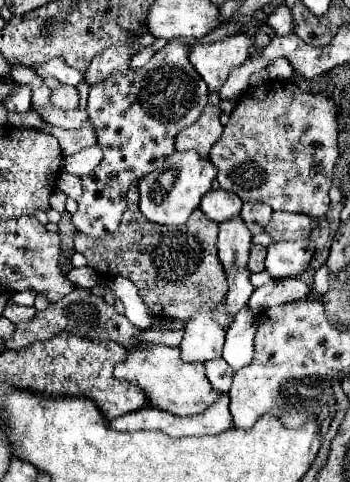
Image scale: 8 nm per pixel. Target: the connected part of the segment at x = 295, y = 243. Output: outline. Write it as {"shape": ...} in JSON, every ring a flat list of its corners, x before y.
{"shape":[[308,238,290,240,290,242,274,242,268,246,266,254,266,272,272,278,288,278,302,274,314,256,314,248]]}

